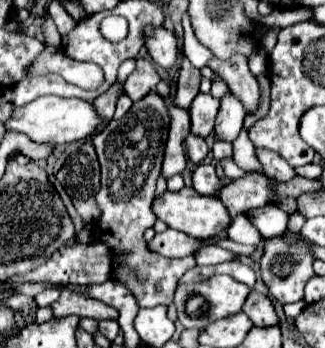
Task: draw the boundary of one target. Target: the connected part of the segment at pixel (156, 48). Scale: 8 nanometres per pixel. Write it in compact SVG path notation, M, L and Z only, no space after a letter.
M149 27L149 31L145 31L145 47L149 51L149 57L169 69L177 63L179 51L177 51L177 39L171 31L167 31L165 27Z

